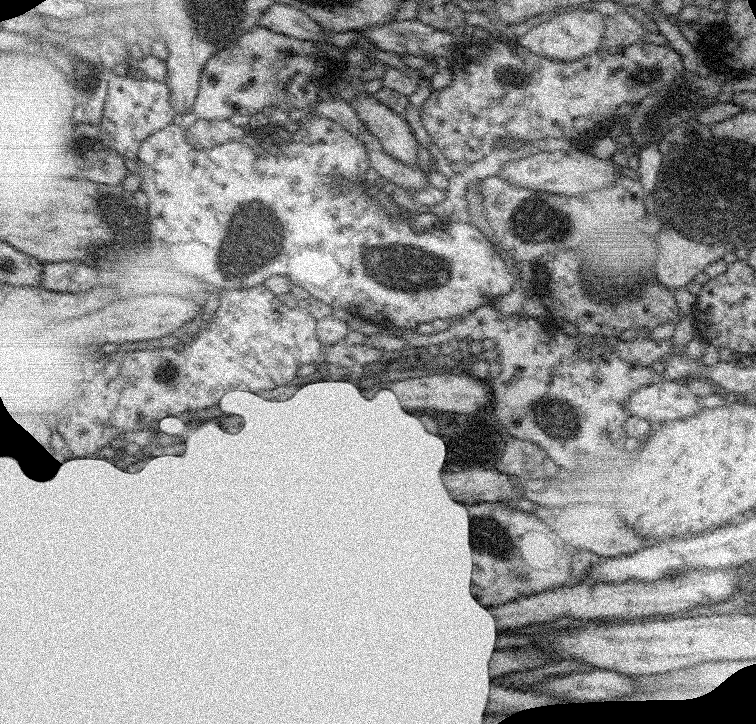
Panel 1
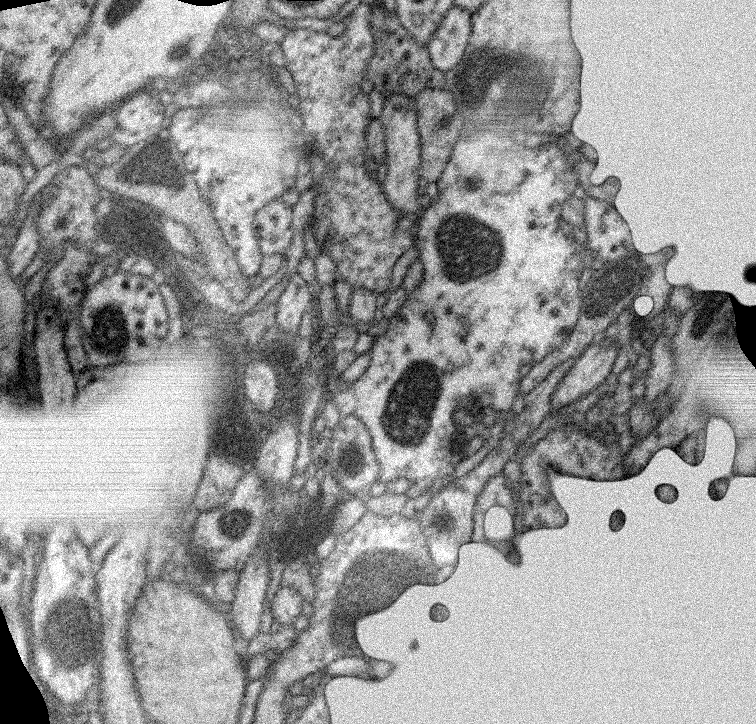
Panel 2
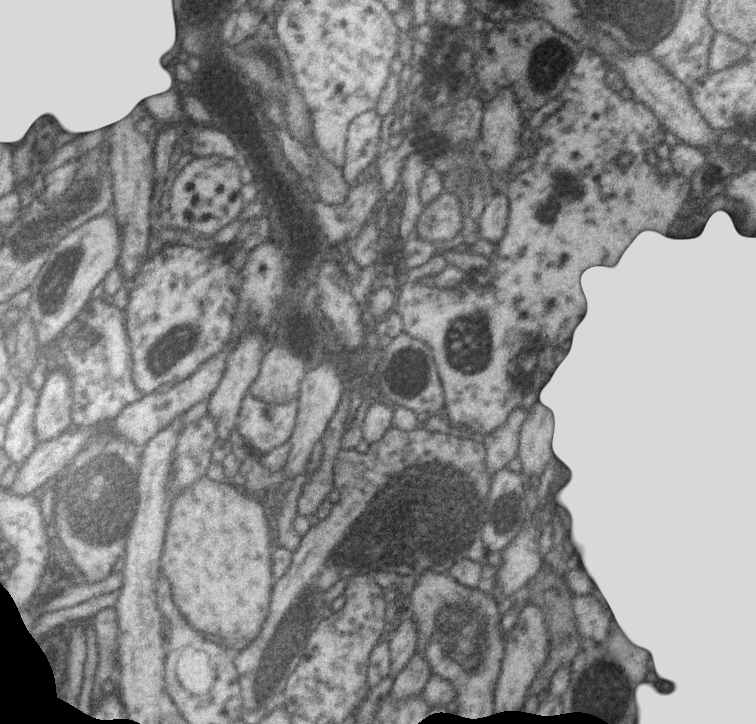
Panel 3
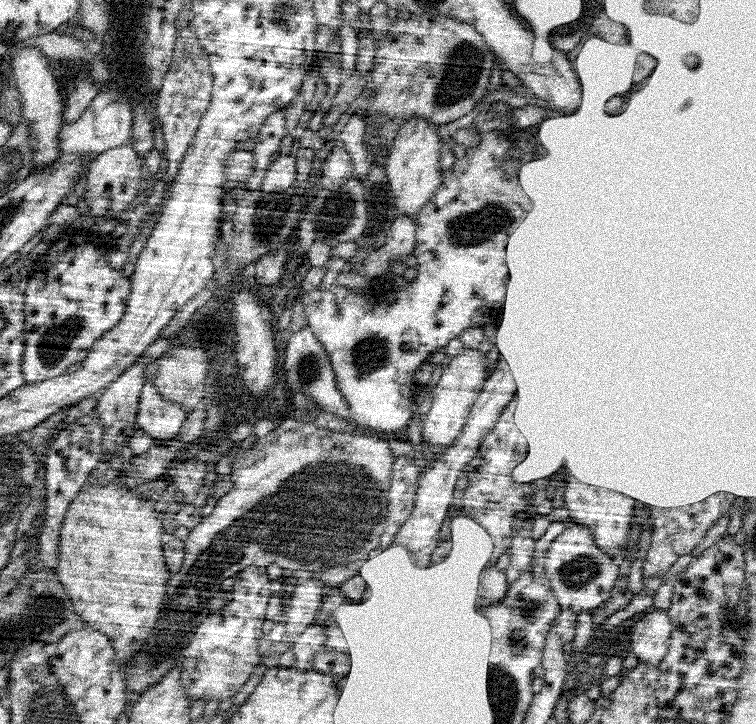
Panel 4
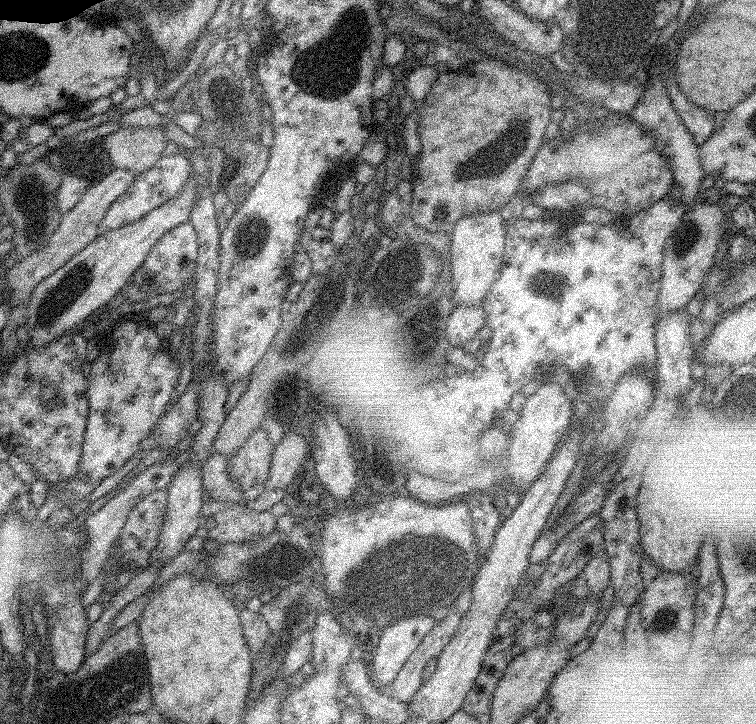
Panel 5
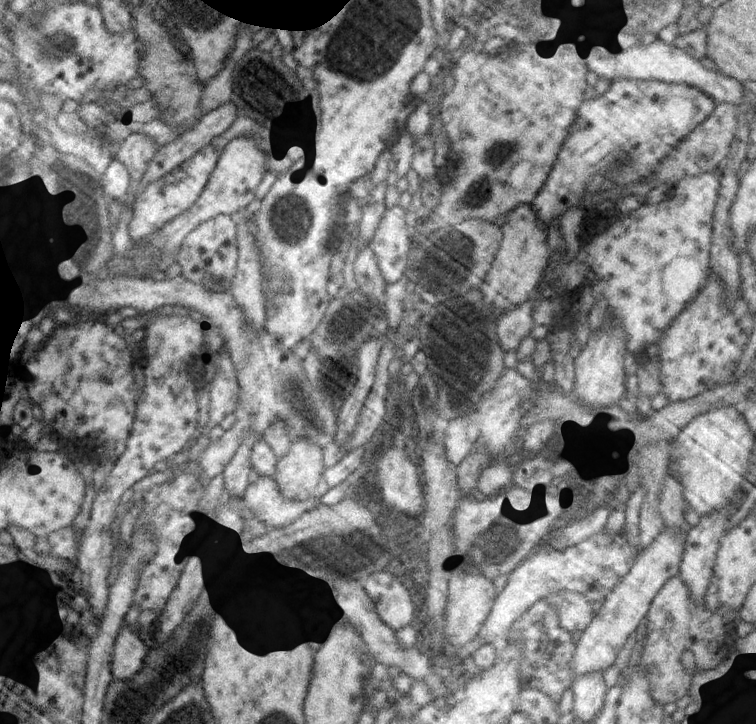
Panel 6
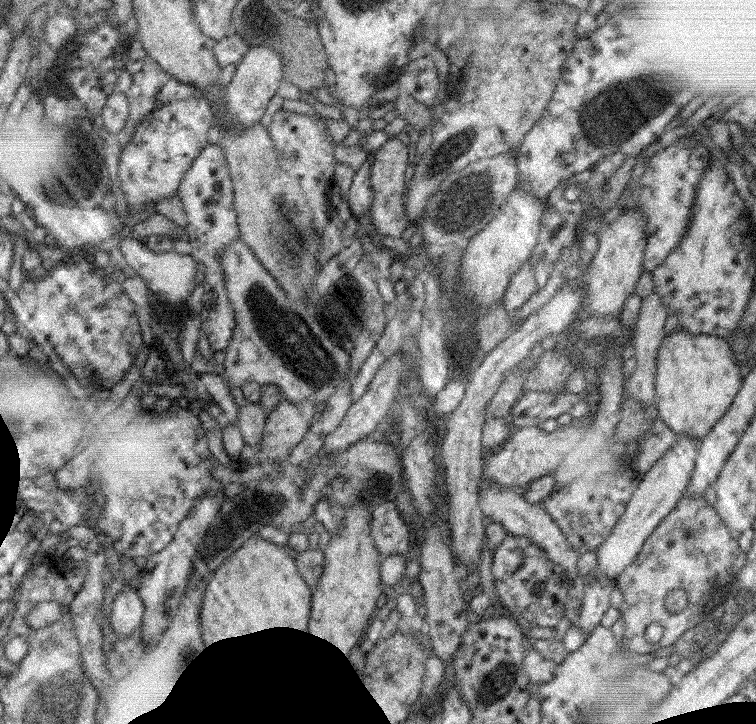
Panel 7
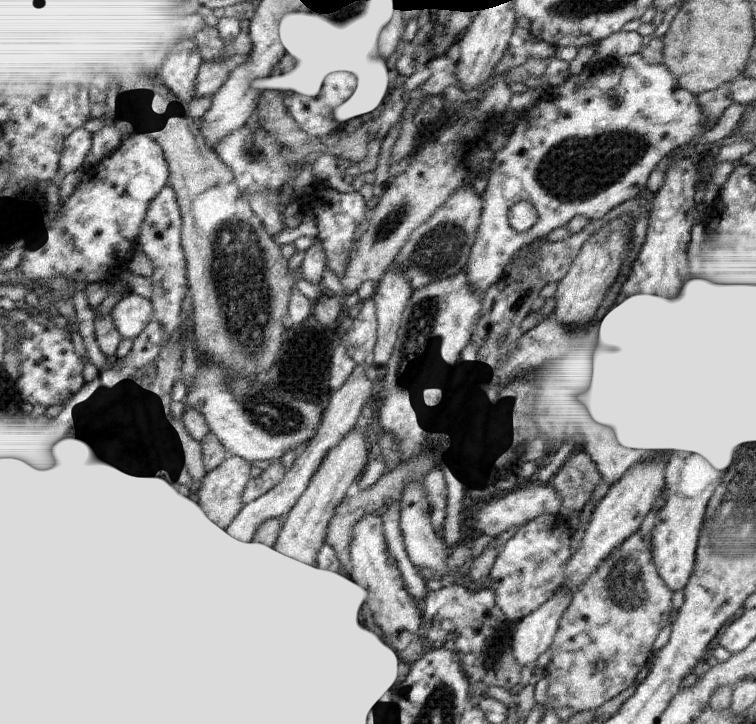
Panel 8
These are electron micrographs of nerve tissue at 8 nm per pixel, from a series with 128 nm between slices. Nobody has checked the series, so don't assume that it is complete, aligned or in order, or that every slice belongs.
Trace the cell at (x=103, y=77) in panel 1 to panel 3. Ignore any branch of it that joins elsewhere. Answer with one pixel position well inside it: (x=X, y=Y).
(x=725, y=53)

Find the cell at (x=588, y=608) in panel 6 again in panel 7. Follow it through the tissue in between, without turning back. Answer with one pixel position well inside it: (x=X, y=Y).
(x=518, y=517)

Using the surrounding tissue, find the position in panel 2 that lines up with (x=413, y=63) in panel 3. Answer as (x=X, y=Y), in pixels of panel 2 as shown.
(x=303, y=155)

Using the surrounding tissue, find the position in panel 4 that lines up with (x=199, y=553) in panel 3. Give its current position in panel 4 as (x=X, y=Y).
(x=91, y=539)

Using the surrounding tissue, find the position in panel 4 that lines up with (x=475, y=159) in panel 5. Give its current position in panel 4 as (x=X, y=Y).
(x=416, y=100)

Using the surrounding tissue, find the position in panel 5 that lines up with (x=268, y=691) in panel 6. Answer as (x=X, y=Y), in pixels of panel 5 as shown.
(x=210, y=704)

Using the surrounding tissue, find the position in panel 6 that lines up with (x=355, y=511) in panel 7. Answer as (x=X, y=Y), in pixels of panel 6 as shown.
(x=360, y=573)

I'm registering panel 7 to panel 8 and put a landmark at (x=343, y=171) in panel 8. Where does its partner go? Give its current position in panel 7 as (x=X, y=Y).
(x=388, y=121)

